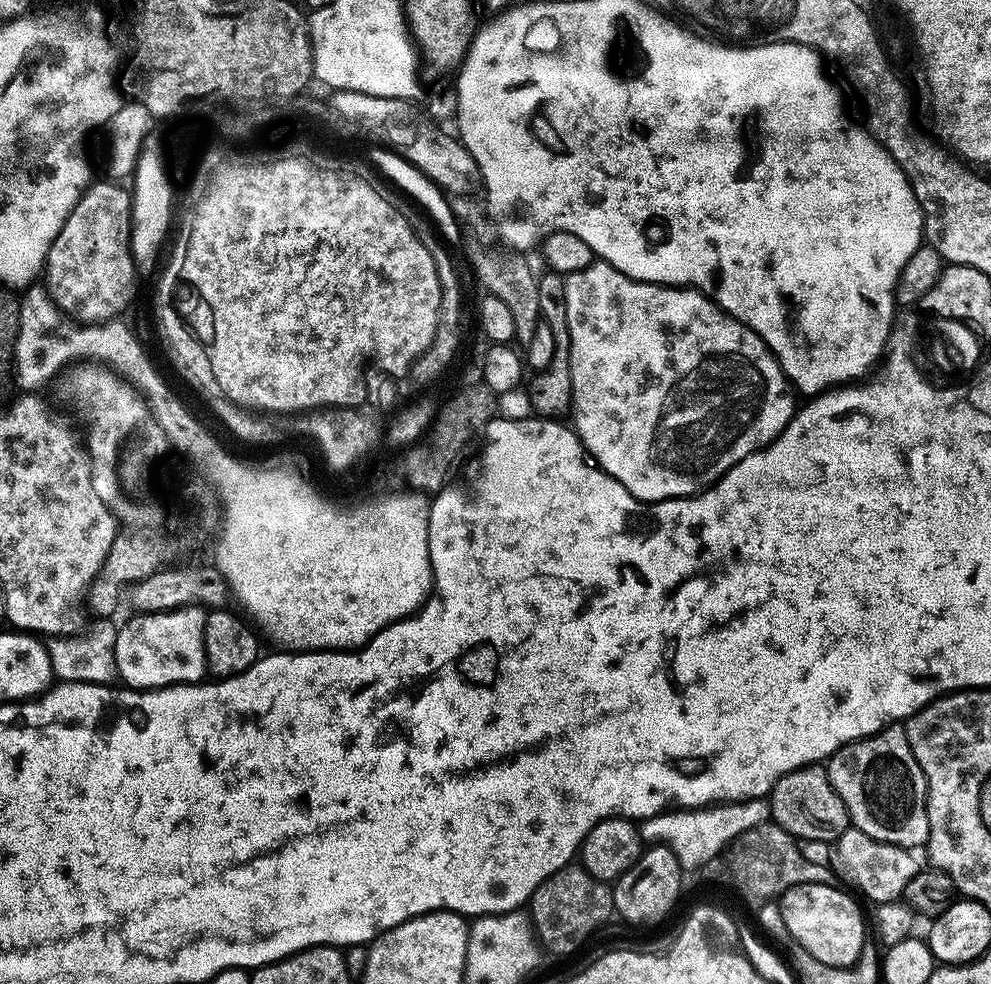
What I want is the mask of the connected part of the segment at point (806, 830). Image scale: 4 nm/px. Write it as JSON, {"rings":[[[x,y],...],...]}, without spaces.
{"rings":[[[820,762],[787,772],[775,784],[770,793],[770,816],[778,827],[800,842],[812,839],[835,842],[850,826],[846,806],[830,782],[827,767]]]}

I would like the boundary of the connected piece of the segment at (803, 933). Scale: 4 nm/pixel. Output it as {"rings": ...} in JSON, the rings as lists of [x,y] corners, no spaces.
{"rings":[[[826,887],[824,890],[802,890],[790,888],[778,897],[778,907],[782,922],[792,928],[795,938],[800,940],[803,948],[814,950],[816,955],[829,957],[834,962],[849,967],[848,960],[855,955],[856,948],[866,938],[866,916],[860,913],[856,900],[847,896],[843,887]]]}

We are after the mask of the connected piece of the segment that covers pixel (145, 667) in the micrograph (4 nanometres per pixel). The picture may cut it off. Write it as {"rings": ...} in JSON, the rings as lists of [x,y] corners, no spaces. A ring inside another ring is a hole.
{"rings":[[[199,606],[175,608],[172,612],[136,614],[119,625],[116,646],[116,664],[119,679],[127,687],[137,690],[168,688],[171,684],[198,684],[205,679],[204,618],[205,609]]]}

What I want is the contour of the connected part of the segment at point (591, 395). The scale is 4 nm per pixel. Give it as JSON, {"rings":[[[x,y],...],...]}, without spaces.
{"rings":[[[593,262],[586,266],[585,269],[570,273],[564,281],[566,286],[566,322],[568,323],[568,333],[570,334],[570,350],[568,351],[568,365],[570,366],[570,382],[572,383],[572,406],[570,409],[571,427],[580,438],[580,443],[584,445],[585,453],[590,457],[591,463],[601,468],[606,474],[610,474],[610,478],[614,478],[619,482],[621,489],[632,495],[635,500],[643,500],[645,502],[655,502],[657,500],[676,500],[680,496],[695,496],[696,493],[704,491],[705,488],[711,488],[721,476],[728,473],[738,462],[742,462],[742,458],[746,458],[751,452],[756,452],[759,448],[767,448],[773,440],[779,436],[789,422],[792,421],[792,413],[798,407],[798,400],[795,395],[787,396],[784,393],[784,384],[786,388],[786,377],[784,371],[780,369],[780,364],[774,358],[774,354],[762,342],[762,338],[758,334],[754,334],[754,330],[750,330],[742,322],[738,322],[729,312],[723,312],[720,307],[712,301],[709,296],[703,292],[698,292],[694,288],[677,288],[675,286],[665,286],[662,284],[647,284],[641,280],[631,280],[626,274],[622,274],[618,270],[614,270],[614,266],[603,262]]]}

